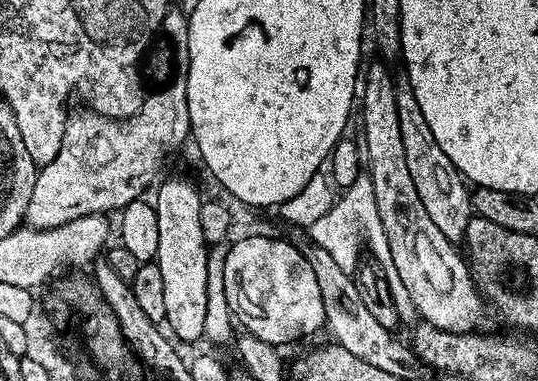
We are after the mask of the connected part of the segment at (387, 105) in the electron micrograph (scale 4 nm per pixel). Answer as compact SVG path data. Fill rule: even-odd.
M378 63L368 68L366 65L361 80L361 144L365 149L365 172L373 182L373 198L377 198L377 214L381 214L385 238L389 238L389 254L393 254L393 266L397 266L397 275L401 277L405 290L409 290L409 298L416 313L426 323L450 332L476 331L483 320L484 297L460 249L449 238L445 238L441 230L437 230L437 225L429 219L429 213L417 195L417 186L413 186L409 165L405 162L401 125L397 122L395 82L392 73L387 73L388 65Z

